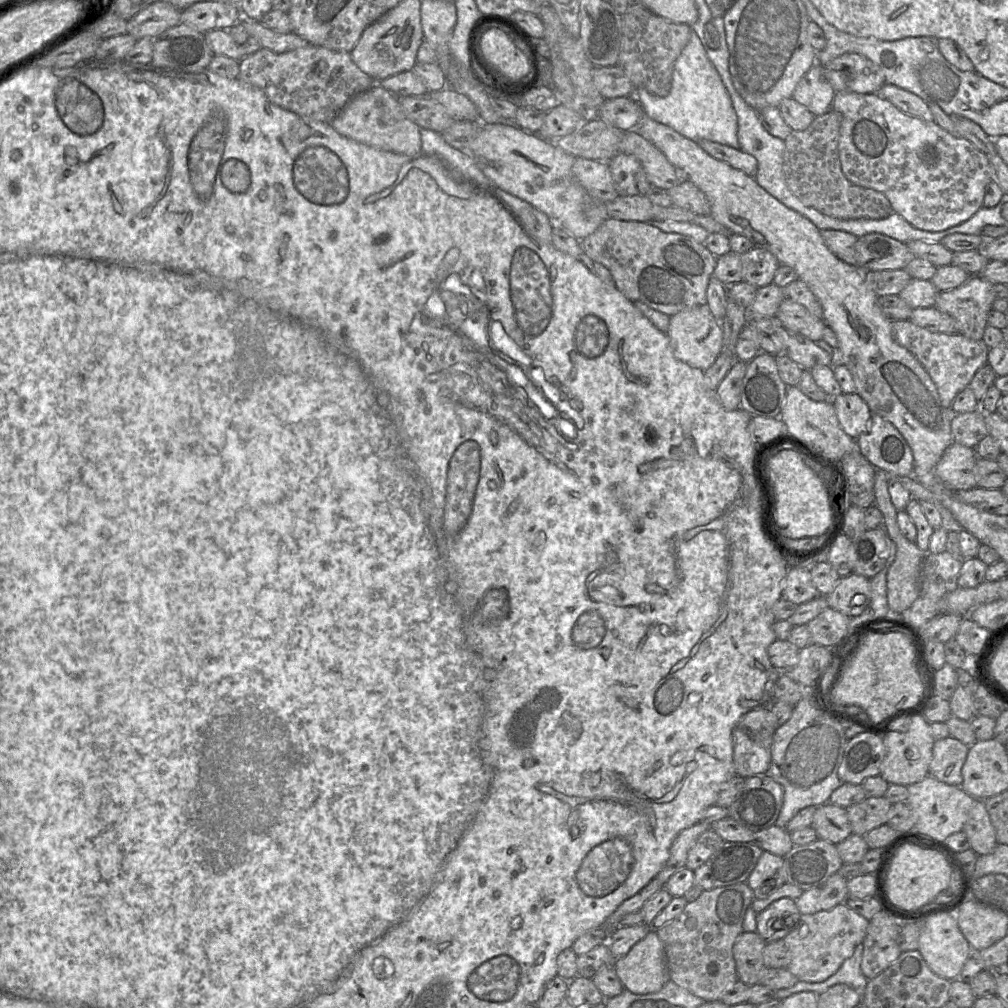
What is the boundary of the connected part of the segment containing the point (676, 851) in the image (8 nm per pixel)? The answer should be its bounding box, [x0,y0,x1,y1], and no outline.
[656,823,711,888]

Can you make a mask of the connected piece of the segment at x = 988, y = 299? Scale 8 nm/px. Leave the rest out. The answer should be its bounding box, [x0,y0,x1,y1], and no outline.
[936,275,994,341]

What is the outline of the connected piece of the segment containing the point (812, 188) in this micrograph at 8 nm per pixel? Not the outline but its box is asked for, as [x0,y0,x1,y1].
[782,109,893,219]

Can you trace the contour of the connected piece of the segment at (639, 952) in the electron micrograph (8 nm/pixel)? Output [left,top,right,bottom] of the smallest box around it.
[614,928,670,994]

